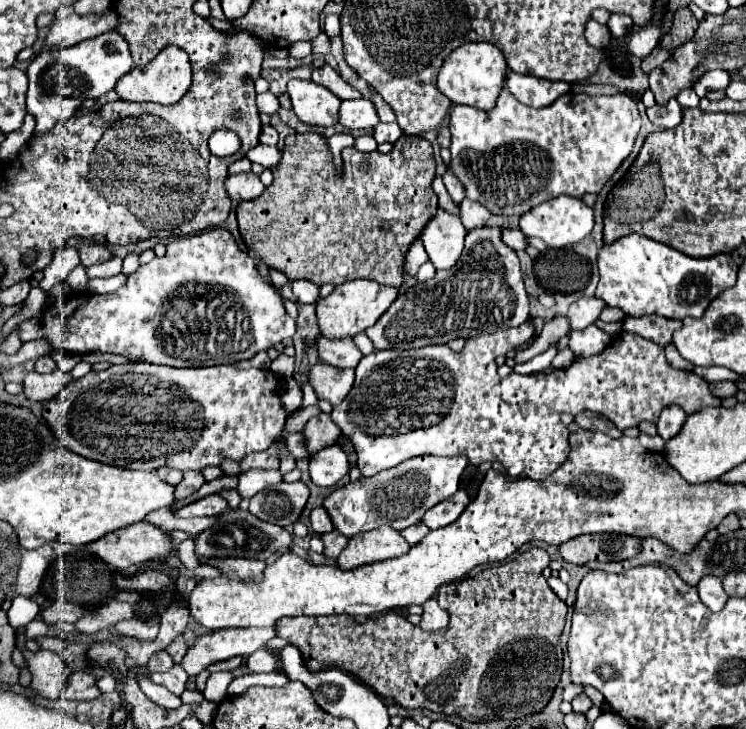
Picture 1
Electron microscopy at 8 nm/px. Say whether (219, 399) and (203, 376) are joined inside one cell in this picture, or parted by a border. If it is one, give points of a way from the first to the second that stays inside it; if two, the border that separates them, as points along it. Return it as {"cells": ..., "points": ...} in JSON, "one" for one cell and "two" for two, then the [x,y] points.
{"cells":"one","points":[[214,385]]}

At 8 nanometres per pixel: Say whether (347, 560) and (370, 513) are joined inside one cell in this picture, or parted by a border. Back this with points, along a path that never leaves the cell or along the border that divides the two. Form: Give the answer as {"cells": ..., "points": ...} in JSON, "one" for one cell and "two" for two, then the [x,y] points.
{"cells":"two","points":[[349,538],[358,535],[358,533],[373,531],[383,526],[393,527],[396,531],[401,532]]}

